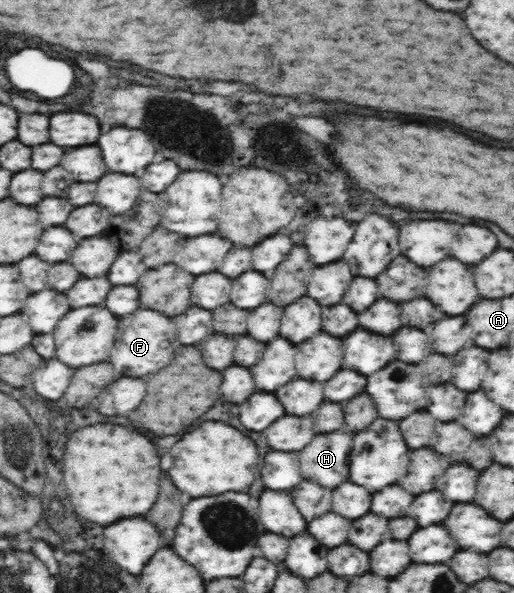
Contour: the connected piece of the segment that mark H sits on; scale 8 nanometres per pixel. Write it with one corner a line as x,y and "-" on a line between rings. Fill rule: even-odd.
332,432
314,436
314,440
298,452
300,470
306,480
326,488
336,488
348,480
348,456
352,450
352,434

